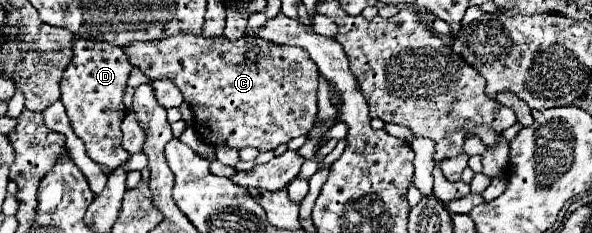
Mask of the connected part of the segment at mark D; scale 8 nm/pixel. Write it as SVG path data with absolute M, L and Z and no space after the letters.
M73 37L73 59L63 73L61 81L61 101L67 109L67 117L75 135L85 143L87 155L109 169L115 169L129 161L129 153L121 145L121 121L127 115L123 105L123 91L127 87L127 77L131 71L131 63L127 55L107 43L107 41L91 41Z

